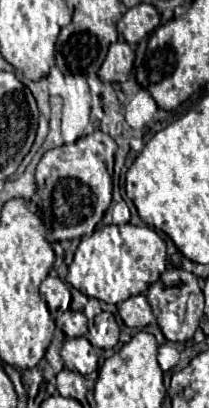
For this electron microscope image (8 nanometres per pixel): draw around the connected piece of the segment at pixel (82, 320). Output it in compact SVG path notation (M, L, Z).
M80 311L65 312L66 321L63 326L65 335L69 338L85 335L88 331L88 320Z

